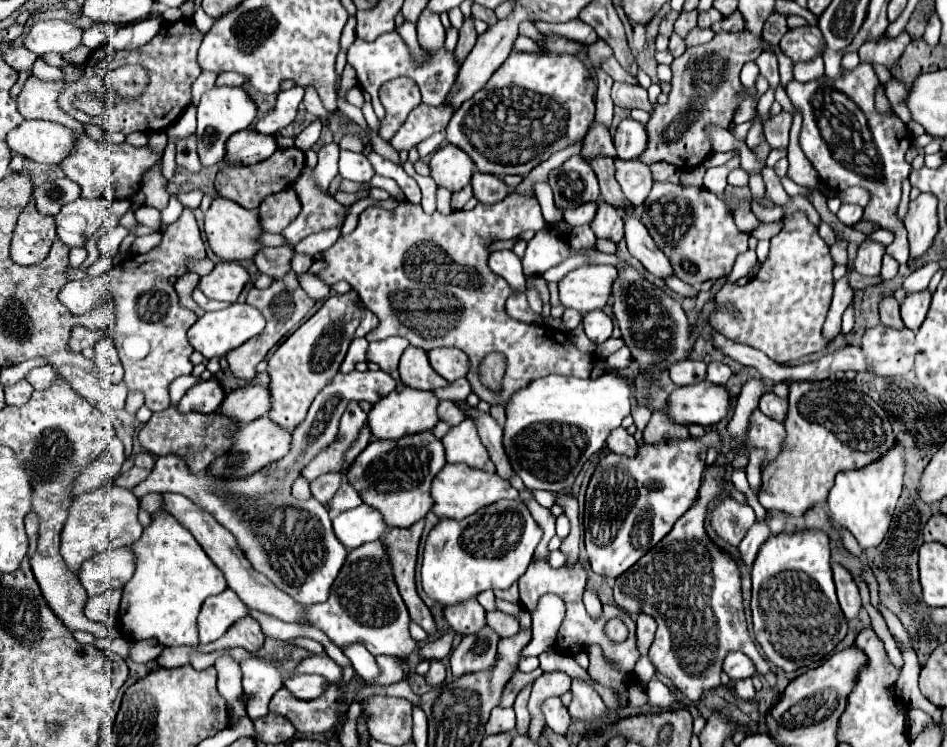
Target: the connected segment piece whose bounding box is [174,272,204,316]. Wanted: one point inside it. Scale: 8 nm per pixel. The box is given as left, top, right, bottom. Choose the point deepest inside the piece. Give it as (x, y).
(185, 284)

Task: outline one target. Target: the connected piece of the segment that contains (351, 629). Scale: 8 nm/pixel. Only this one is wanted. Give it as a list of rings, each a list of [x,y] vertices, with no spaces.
[[[374,540],[350,550],[330,588],[330,598],[324,604],[310,606],[306,616],[340,648],[360,642],[374,656],[390,654],[398,658],[408,658],[416,648],[416,640],[412,640],[408,632],[410,616],[394,582],[386,544],[382,540]]]

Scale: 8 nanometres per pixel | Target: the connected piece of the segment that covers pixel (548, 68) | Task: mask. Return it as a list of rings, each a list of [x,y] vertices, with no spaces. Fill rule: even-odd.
[[[512,52],[486,86],[454,112],[446,140],[466,152],[480,172],[528,176],[550,154],[586,136],[594,120],[594,92],[590,70],[570,54]]]

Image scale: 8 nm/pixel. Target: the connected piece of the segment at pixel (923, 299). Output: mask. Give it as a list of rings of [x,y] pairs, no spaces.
[[[928,290],[906,294],[904,302],[900,304],[900,314],[902,314],[906,328],[918,330],[928,314],[928,308],[930,308],[930,292]]]

